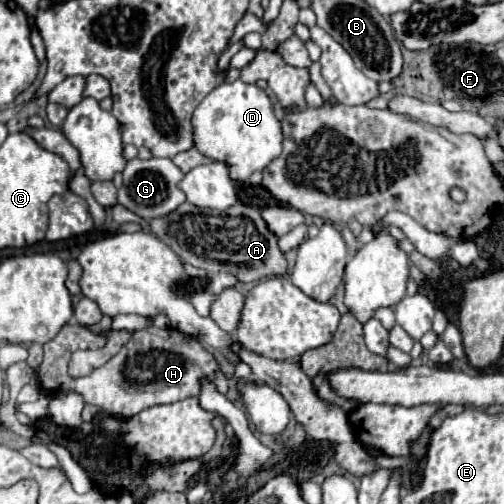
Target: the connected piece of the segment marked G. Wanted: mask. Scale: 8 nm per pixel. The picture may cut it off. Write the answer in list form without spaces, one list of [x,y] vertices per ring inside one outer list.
[[[135,157],[135,159],[127,161],[127,165],[123,169],[123,185],[117,193],[117,203],[127,207],[129,211],[133,211],[135,215],[139,215],[143,219],[169,215],[185,201],[185,195],[179,189],[181,179],[183,179],[183,171],[179,171],[179,167],[171,159],[151,157],[151,159],[143,161],[143,159]]]

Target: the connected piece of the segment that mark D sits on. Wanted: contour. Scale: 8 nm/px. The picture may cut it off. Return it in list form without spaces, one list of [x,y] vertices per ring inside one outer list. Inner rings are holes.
[[[225,81],[213,89],[193,113],[193,139],[195,149],[203,155],[229,165],[229,175],[239,181],[247,181],[251,173],[263,171],[275,157],[281,155],[281,121],[273,111],[273,103],[267,93],[253,85],[237,81]]]

